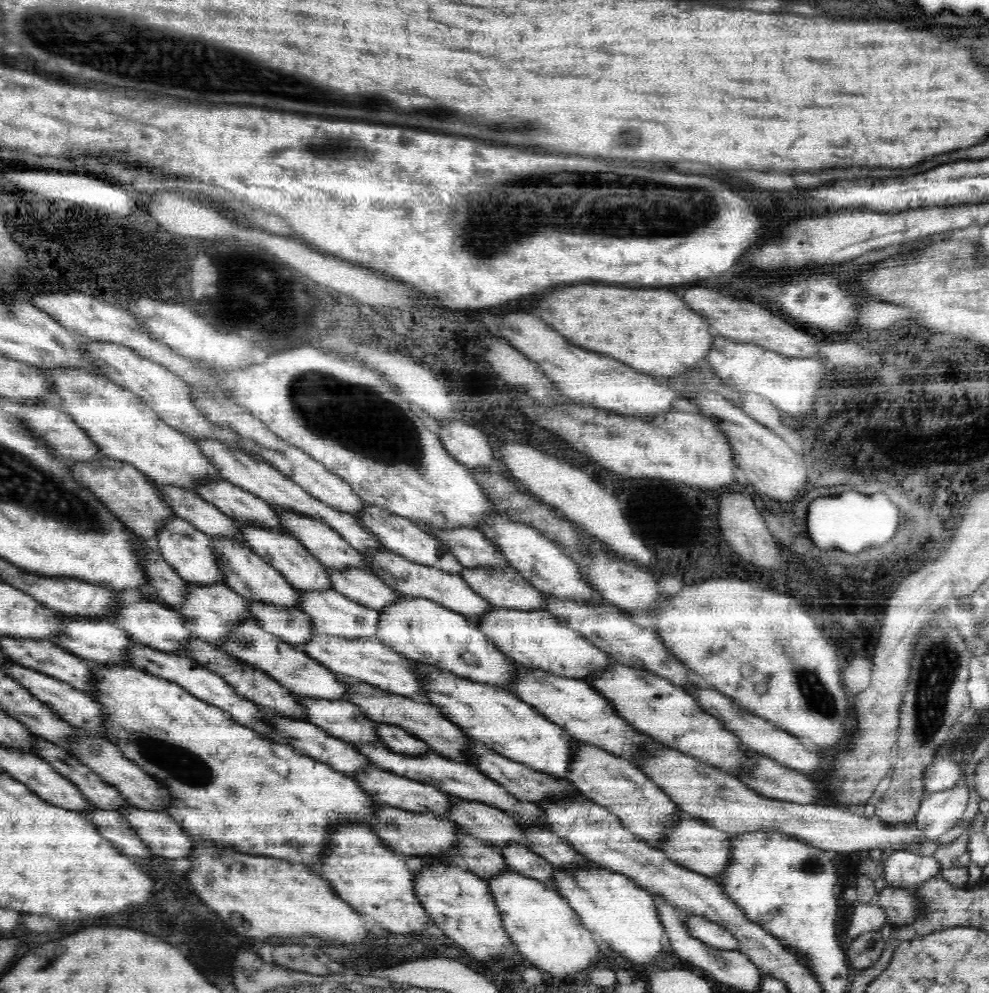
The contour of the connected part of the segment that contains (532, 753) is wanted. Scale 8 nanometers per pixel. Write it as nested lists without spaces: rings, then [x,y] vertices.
[[[415,662],[414,669],[428,693],[427,702],[456,724],[471,740],[482,742],[490,750],[533,768],[535,771],[566,779],[574,754],[575,740],[564,729],[542,716],[534,707],[514,694],[488,684],[458,678],[455,674]]]

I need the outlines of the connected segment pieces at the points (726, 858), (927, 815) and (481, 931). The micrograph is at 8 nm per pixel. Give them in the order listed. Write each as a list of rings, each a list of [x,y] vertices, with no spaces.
[[[681,811],[678,815],[680,815],[680,820],[668,832],[661,850],[671,861],[716,882],[721,875],[725,874],[727,866],[730,866],[732,845],[728,835],[714,826],[706,824],[705,821],[689,816],[686,812]]]
[[[964,772],[954,788],[924,796],[916,814],[915,825],[921,830],[925,841],[938,840],[954,826],[960,826],[968,806],[968,787]]]
[[[436,858],[431,861],[432,864],[423,867],[415,877],[414,893],[436,926],[442,928],[447,938],[454,940],[454,944],[460,946],[465,954],[482,964],[494,966],[502,958],[516,960],[518,952],[508,933],[504,932],[502,915],[490,893],[488,881],[454,864],[440,863]]]

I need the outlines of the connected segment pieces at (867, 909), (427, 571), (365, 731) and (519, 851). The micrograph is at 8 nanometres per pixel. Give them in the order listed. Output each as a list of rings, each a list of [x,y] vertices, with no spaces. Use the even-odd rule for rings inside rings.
[[[856,903],[851,918],[851,925],[846,936],[848,942],[852,942],[864,932],[880,931],[885,924],[891,925],[883,908],[874,904]]]
[[[388,549],[362,555],[370,563],[373,574],[404,597],[429,599],[475,623],[482,621],[483,617],[486,617],[494,608],[482,596],[474,592],[460,575],[450,574],[434,566],[420,565]]]
[[[299,695],[298,701],[304,705],[309,722],[329,735],[352,743],[355,747],[360,744],[381,744],[376,733],[376,724],[354,703]]]
[[[510,842],[510,844],[500,847],[499,852],[504,855],[504,861],[510,871],[543,882],[552,890],[556,888],[553,866],[539,854],[530,851],[526,843]]]

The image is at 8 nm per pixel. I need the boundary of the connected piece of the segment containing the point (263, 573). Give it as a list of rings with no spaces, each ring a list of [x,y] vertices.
[[[212,536],[212,543],[214,543],[214,553],[225,577],[225,583],[232,591],[242,596],[248,603],[262,603],[274,605],[278,609],[302,611],[299,592],[284,579],[276,568],[270,566],[270,563],[252,551],[250,546],[236,544],[225,536],[224,538]]]

